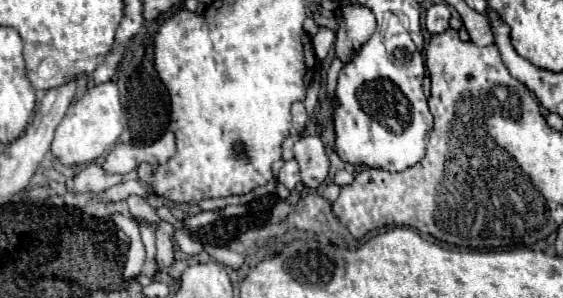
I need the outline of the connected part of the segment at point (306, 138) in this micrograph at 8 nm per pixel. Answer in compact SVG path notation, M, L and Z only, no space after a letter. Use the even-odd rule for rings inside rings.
M302 135L294 143L294 159L300 165L302 183L308 189L318 189L328 177L330 161L324 149L324 143L316 135Z

